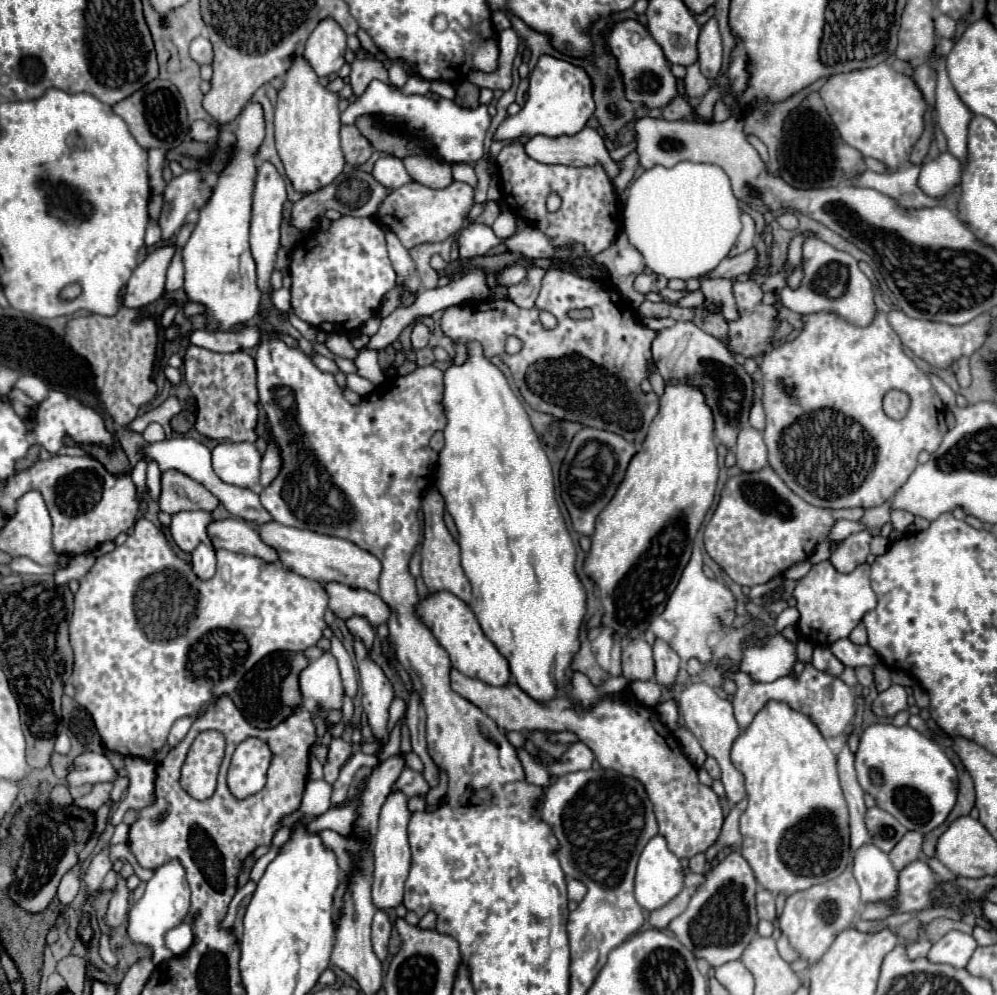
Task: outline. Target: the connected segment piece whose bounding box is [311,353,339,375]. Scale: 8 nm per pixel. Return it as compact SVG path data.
M313 353L313 355L311 355L311 361L313 361L321 371L325 371L325 373L335 375L335 373L339 371L339 367L337 367L337 363L335 363L333 359L327 359L327 357L319 355L319 353Z

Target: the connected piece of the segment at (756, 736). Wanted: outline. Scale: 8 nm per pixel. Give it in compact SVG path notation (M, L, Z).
M767 701L749 727L735 739L731 761L743 773L747 787L747 809L741 815L741 855L747 859L761 887L773 895L793 895L795 891L835 879L847 869L851 855L847 841L847 803L843 801L837 777L837 759L807 715L783 701Z

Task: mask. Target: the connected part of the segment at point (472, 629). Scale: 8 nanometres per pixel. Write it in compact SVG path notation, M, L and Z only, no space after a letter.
M439 591L439 593L431 593L429 599L423 599L417 607L417 613L419 613L421 621L433 631L435 639L449 653L453 669L461 671L467 677L481 679L489 685L507 685L509 683L511 673L509 673L507 659L485 637L485 633L481 631L475 615L467 603L463 603L459 597L455 597L449 591Z

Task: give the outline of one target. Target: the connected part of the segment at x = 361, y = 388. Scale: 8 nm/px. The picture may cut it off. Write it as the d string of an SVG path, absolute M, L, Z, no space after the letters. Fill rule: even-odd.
M349 373L349 375L347 375L347 387L349 387L351 391L359 393L361 397L363 397L363 395L369 395L369 393L373 391L373 383L367 381L365 377L359 377L357 373Z

